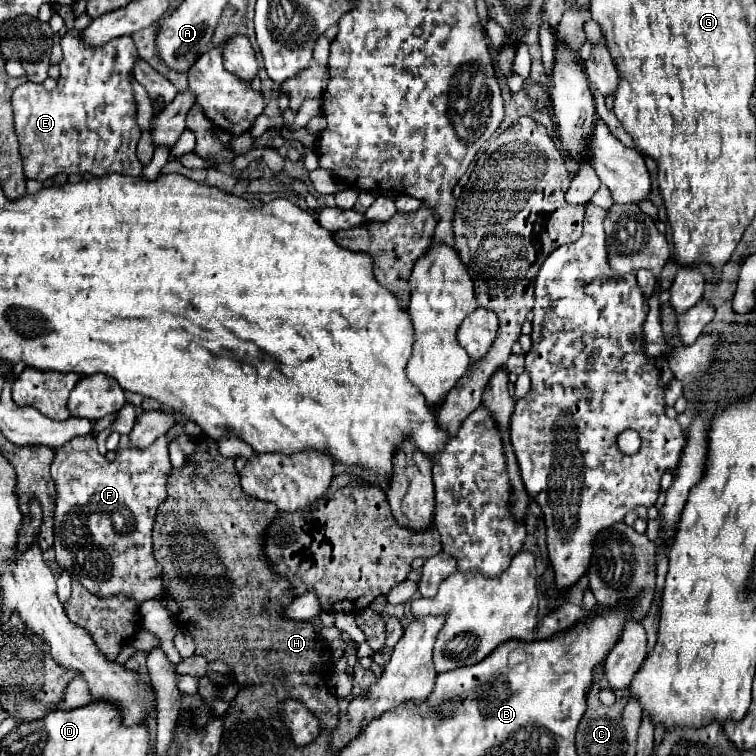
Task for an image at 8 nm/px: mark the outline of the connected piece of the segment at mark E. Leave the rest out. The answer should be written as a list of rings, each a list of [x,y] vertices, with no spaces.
[[[68,29],[60,37],[60,47],[62,47],[62,61],[60,61],[58,87],[46,91],[44,87],[32,87],[32,83],[28,81],[16,87],[12,95],[14,125],[20,143],[24,175],[36,181],[46,181],[58,173],[134,175],[134,151],[140,139],[140,127],[136,123],[136,101],[130,85],[130,75],[138,61],[138,51],[134,47],[132,37],[124,35],[116,37],[114,41],[108,41],[106,45],[90,47],[84,45],[82,31]]]

